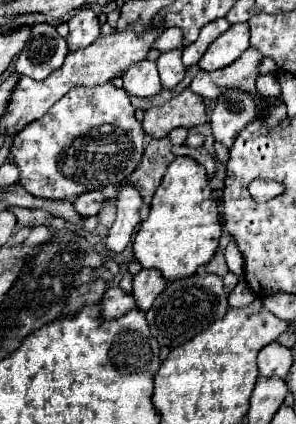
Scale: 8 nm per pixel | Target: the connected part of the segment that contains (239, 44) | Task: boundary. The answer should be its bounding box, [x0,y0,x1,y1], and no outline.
[199,23,249,71]

